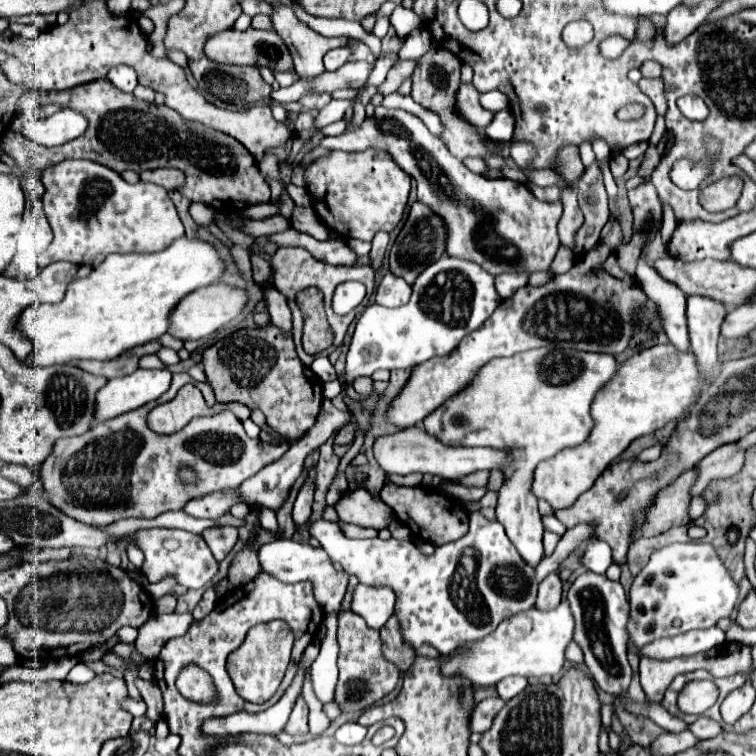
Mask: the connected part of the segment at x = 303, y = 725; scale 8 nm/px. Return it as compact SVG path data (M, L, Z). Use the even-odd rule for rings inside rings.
M302 695L296 699L290 721L286 725L286 731L290 735L306 735L308 733L308 705L304 703Z

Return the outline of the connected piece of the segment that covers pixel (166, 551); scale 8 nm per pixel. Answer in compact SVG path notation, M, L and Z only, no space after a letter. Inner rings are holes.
M138 529L136 533L130 533L126 537L122 537L116 545L120 551L128 549L128 543L138 545L138 549L142 549L144 553L144 565L142 565L142 573L146 575L146 579L150 583L156 583L160 579L164 579L166 575L174 575L178 585L186 587L186 589L200 589L204 585L208 585L214 575L218 573L218 561L214 559L210 547L206 545L206 541L202 539L202 535L190 533L190 531L182 531L182 529Z

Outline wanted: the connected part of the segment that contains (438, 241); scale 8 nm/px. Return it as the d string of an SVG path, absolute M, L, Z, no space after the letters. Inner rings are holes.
M414 203L410 209L410 215L396 239L396 243L390 249L390 271L398 277L402 277L406 283L414 283L414 279L436 259L442 257L446 243L446 229L438 215L434 215L426 205Z

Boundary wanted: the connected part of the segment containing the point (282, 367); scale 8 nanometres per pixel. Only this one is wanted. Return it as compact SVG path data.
M266 325L260 329L240 329L228 337L226 345L212 345L204 351L204 371L208 377L208 383L212 385L216 393L216 401L240 401L250 409L260 409L266 415L268 427L272 427L276 433L280 433L286 439L302 437L314 423L322 405L322 383L314 373L310 373L302 361L296 355L294 339L292 335L282 333L276 325Z

